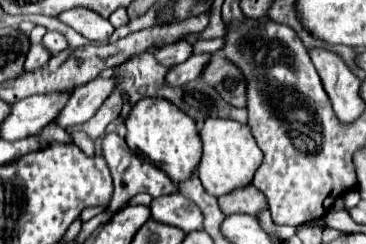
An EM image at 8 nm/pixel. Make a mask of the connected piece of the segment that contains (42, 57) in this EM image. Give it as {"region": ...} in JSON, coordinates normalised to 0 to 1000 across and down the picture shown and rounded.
{"region":[[[93,180],[93,189],[82,197],[82,213],[77,213],[71,254],[66,254],[66,287],[93,287],[93,279],[126,262],[126,254],[137,246],[137,230],[142,230],[137,205],[120,205],[115,180]]]}

